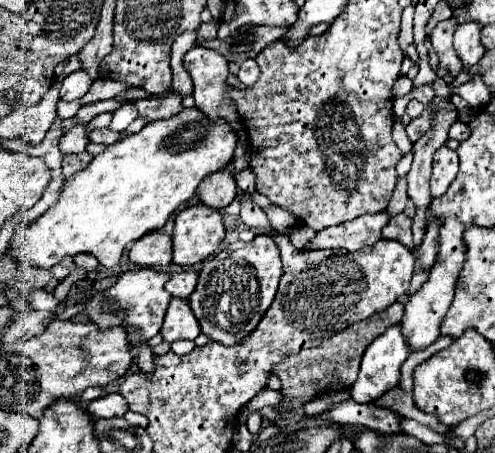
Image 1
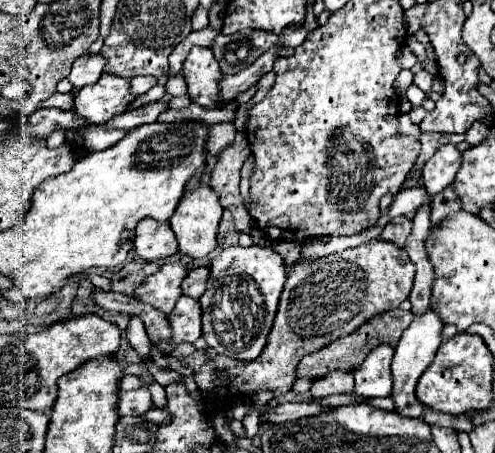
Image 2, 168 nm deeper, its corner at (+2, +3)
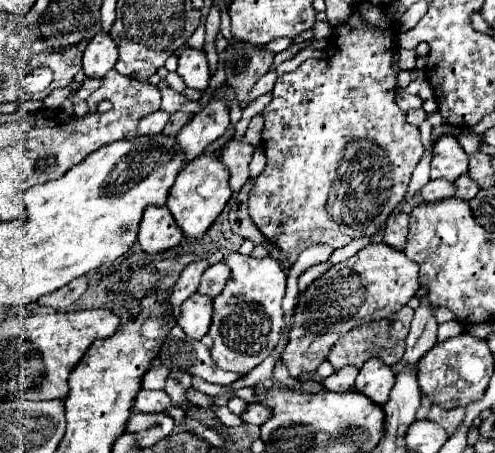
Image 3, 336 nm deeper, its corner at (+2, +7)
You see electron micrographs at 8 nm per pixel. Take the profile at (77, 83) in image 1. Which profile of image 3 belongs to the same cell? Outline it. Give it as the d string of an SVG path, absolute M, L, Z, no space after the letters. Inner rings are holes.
M99 32L87 44L83 56L83 72L89 78L103 78L115 66L117 56L119 56L119 48L109 36L109 32Z

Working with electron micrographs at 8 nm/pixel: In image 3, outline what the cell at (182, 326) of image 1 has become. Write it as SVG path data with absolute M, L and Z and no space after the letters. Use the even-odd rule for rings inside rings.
M197 292L181 304L181 316L177 324L189 338L201 340L209 332L211 322L213 322L213 298Z

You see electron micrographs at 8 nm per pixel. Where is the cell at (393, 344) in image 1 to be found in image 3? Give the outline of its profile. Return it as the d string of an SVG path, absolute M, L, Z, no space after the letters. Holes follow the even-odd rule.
M367 360L355 380L355 390L365 394L377 406L385 406L395 384L395 374L381 360Z

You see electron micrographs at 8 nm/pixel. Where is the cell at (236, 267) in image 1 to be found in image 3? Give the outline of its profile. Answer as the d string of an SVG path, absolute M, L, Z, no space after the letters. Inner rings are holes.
M233 252L225 264L231 268L231 280L221 296L215 298L215 316L209 330L209 336L215 342L211 356L219 368L247 374L271 356L279 342L279 334L283 330L281 300L285 296L287 274L271 256L255 260Z

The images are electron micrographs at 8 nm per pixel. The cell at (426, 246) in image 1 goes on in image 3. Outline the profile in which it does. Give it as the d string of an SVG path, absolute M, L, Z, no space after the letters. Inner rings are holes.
M463 174L455 180L457 184L457 198L463 198L463 200L471 200L477 192L479 192L479 184L473 182L473 178L469 174Z

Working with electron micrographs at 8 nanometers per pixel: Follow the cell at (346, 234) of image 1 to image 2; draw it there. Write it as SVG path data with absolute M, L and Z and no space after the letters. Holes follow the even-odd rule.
M423 186L401 190L399 194L395 194L395 198L393 198L393 202L391 202L389 210L387 210L387 220L391 222L397 216L405 216L409 212L415 212L417 204L425 202L425 196L427 196L427 192L423 190Z

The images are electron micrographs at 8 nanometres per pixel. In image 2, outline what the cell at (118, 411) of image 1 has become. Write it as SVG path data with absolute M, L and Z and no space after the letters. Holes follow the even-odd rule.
M137 388L137 390L131 390L131 392L119 394L117 412L119 412L119 416L141 416L151 406L153 406L153 402L151 402L149 390L147 388Z

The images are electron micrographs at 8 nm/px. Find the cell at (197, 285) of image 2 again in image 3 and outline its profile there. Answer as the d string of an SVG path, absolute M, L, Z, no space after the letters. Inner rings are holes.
M219 262L219 264L213 264L205 276L201 278L201 286L199 286L199 292L201 294L207 294L207 296L217 296L221 294L221 290L225 288L225 284L229 282L229 276L231 276L231 270L225 262Z

